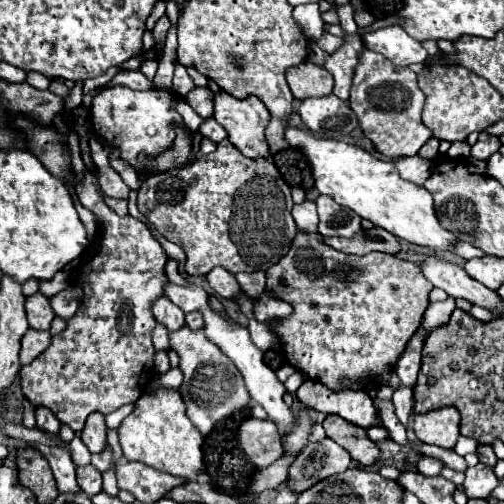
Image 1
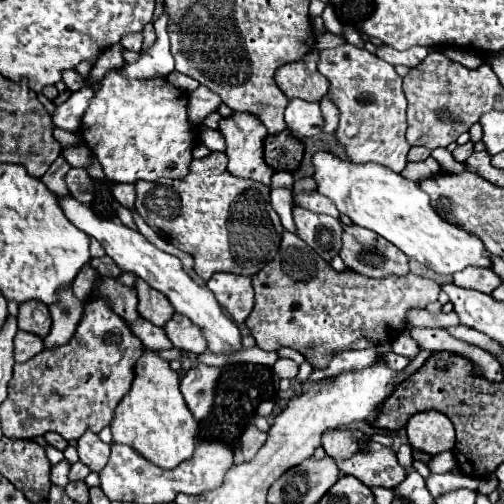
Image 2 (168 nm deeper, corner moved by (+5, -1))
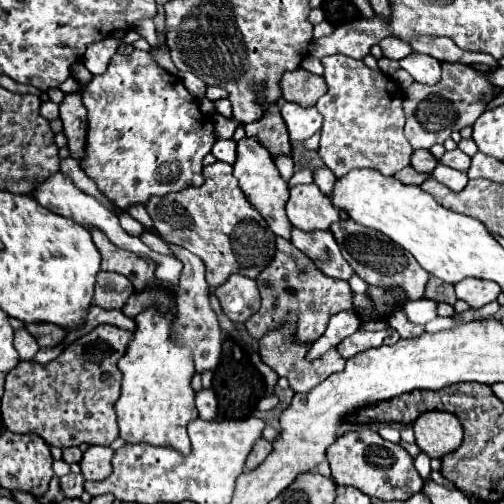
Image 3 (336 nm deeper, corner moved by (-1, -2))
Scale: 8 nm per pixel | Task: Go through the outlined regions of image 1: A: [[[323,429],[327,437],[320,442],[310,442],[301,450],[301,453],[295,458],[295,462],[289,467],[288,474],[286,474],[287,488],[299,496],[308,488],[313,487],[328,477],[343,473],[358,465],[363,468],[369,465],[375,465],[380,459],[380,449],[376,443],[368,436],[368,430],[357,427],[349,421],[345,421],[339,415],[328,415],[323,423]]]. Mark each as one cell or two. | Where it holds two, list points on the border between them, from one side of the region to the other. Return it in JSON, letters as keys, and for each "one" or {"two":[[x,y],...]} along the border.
{"A":{"two":[[327,437],[331,438],[347,452],[353,464]]}}

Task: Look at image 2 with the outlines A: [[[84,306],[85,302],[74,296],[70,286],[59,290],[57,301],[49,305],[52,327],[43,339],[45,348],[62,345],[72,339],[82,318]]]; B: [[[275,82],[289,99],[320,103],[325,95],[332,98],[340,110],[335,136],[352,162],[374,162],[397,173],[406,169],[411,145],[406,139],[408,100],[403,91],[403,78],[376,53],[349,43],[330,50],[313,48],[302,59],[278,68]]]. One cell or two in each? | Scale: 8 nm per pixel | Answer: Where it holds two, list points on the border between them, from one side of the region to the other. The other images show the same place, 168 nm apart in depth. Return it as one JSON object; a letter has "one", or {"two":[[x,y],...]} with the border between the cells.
{"A":"one","B":{"two":[[320,51],[317,67],[329,82],[327,94]]}}

